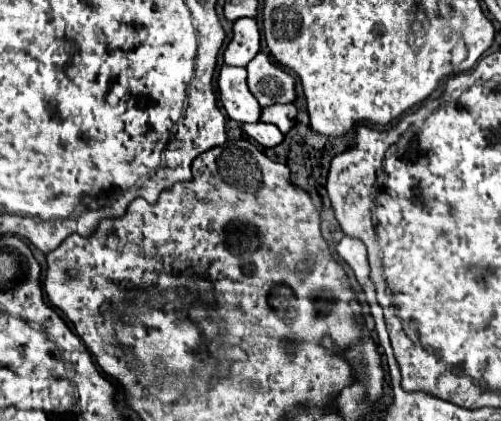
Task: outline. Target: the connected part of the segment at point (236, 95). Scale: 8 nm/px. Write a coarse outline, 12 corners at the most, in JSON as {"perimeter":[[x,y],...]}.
{"perimeter":[[223,66],[219,96],[231,120],[259,122],[247,70]]}

